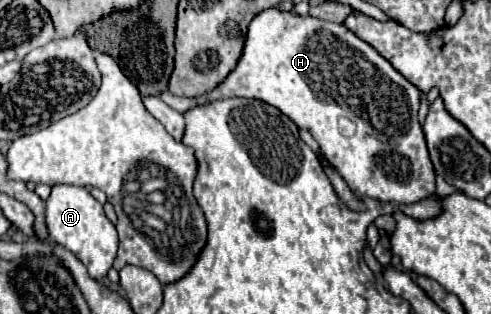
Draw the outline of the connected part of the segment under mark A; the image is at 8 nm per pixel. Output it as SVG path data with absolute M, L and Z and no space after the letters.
M52 186L52 194L46 200L46 226L50 238L70 250L88 270L94 280L106 278L118 250L118 234L114 224L106 218L102 204L86 190L78 186Z

